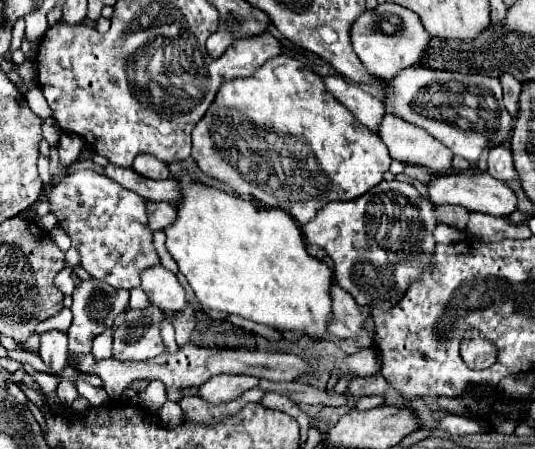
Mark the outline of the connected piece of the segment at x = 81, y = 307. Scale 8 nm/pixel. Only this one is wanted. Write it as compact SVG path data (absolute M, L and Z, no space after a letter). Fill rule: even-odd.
M80 265L73 268L73 272L80 277L81 280L89 282L81 282L79 288L75 288L73 292L73 324L67 330L69 336L69 354L71 356L81 356L81 354L89 354L92 349L93 338L103 332L107 326L111 326L111 322L107 322L107 316L115 316L127 308L129 304L129 292L127 290L117 290L113 286L109 286L107 282L101 280L90 280L92 276L87 273Z

